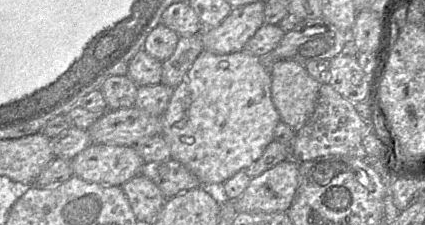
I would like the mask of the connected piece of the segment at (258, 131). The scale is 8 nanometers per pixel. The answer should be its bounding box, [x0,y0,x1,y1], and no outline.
[162,50,280,187]

